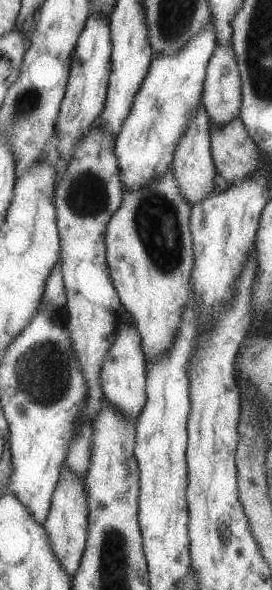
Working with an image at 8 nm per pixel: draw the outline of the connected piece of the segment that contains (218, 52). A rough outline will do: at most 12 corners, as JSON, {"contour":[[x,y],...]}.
{"contour":[[231,45],[207,62],[201,101],[211,126],[239,116],[240,77]]}

